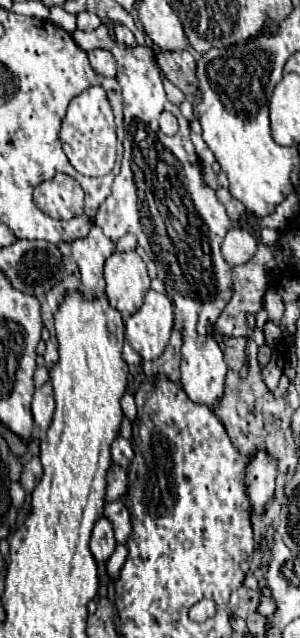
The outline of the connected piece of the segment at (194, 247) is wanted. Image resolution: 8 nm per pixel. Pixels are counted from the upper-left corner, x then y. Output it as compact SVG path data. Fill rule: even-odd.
M101 24L97 30L83 32L76 29L72 34L75 42L86 52L102 48L109 50L117 60L117 82L121 86L123 94L123 122L125 122L125 154L121 162L121 172L113 182L113 192L107 196L107 200L101 204L95 224L107 234L111 240L119 240L127 232L137 236L139 246L147 252L147 256L155 262L159 270L159 280L163 280L165 290L169 298L175 304L175 330L183 334L183 346L181 346L181 386L187 392L187 396L193 402L213 406L213 402L221 400L223 396L223 384L225 384L225 372L227 364L223 360L221 346L217 344L217 338L213 334L215 318L223 312L223 306L231 300L231 268L227 266L225 258L221 256L221 242L231 226L231 220L223 208L223 204L217 200L215 190L211 190L203 182L201 164L195 154L195 146L189 138L189 122L181 116L179 106L173 106L163 90L161 70L155 62L155 50L151 46L135 46L135 48L119 48L113 40L107 24ZM163 110L175 112L179 120L179 132L175 136L165 136L159 130L159 114Z

